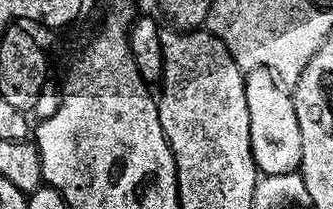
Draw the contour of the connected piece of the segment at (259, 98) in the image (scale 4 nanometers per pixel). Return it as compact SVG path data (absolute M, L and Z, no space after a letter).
M254 68L245 75L249 142L259 173L264 176L295 173L302 165L303 141L291 91L281 84L270 69Z

